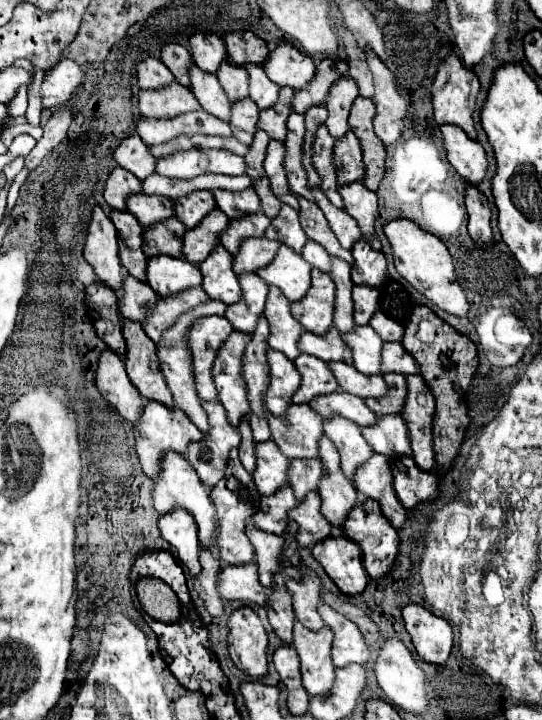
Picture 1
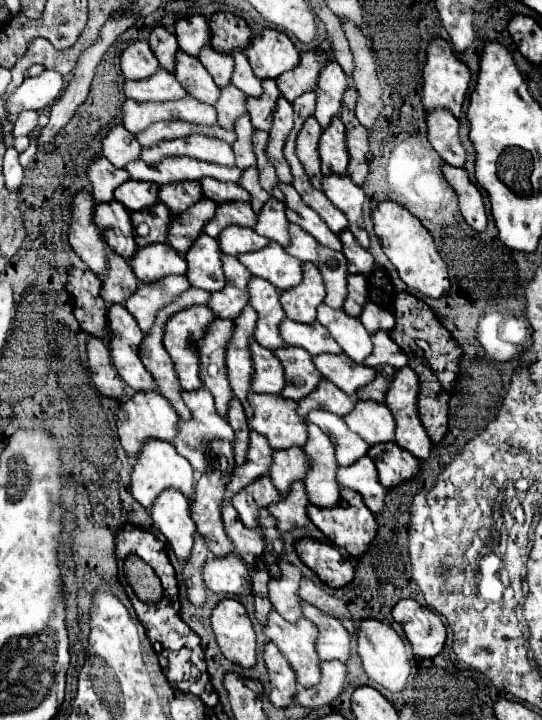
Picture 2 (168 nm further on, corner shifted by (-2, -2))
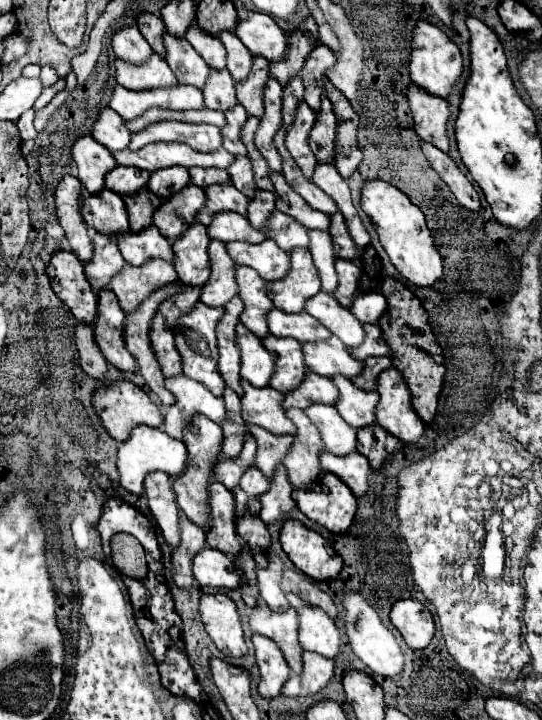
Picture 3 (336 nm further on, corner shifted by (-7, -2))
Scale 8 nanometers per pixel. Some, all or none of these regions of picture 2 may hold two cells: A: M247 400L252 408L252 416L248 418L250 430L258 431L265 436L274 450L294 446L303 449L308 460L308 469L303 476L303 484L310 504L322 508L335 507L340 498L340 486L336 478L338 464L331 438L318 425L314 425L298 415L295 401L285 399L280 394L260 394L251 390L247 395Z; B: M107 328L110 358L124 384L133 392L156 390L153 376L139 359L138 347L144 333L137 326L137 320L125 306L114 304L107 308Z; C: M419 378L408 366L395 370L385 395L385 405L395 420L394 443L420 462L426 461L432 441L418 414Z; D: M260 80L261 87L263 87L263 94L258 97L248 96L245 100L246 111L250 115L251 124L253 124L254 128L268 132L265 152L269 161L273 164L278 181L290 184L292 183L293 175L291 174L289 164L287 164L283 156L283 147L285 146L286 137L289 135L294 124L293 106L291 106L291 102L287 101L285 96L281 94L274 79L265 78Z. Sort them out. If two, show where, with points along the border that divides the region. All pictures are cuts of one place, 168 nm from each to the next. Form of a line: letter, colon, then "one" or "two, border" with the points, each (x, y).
A: two, border (303, 419), (307, 436), (302, 447)
B: one
C: one
D: two, border (280, 93), (273, 105), (272, 120), (268, 132)

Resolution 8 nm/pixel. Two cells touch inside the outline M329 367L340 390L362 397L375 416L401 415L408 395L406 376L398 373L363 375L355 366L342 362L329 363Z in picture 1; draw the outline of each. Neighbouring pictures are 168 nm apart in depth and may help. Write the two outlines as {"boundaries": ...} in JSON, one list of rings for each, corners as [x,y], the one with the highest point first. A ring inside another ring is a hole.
{"boundaries":[[[[342,362],[329,363],[331,371],[342,392],[358,395],[362,399],[378,400],[389,391],[384,376],[368,376],[360,373],[355,366]]],[[[387,373],[383,376],[389,389],[387,395],[378,400],[365,399],[365,403],[375,416],[400,416],[407,402],[406,376],[398,373]]]]}

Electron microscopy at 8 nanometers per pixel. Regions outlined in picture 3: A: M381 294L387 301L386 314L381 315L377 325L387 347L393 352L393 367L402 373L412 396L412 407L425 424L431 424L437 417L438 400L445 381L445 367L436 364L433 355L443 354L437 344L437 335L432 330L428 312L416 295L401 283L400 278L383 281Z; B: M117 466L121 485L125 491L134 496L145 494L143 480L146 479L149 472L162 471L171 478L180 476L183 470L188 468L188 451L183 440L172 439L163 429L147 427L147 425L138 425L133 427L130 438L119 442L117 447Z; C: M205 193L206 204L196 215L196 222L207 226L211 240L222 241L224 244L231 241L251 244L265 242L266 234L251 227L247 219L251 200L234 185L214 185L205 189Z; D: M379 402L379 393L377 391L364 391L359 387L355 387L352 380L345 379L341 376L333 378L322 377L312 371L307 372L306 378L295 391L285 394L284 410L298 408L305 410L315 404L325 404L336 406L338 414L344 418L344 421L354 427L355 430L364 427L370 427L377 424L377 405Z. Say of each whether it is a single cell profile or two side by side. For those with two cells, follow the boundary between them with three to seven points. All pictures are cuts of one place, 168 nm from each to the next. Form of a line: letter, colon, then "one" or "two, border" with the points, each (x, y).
A: one
B: one
C: two, border (246, 217), (232, 210), (223, 211), (219, 212), (211, 220), (209, 226)
D: two, border (332, 378), (331, 381), (338, 390), (335, 405)

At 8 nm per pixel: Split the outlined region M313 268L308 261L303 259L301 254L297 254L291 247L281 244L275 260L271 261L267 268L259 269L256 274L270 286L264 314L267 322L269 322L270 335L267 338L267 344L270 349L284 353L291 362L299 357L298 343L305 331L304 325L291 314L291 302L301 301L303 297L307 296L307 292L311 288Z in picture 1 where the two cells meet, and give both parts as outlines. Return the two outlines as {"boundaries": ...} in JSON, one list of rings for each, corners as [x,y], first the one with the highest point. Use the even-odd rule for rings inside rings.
{"boundaries":[[[[281,244],[278,256],[267,268],[259,269],[257,276],[264,279],[269,286],[275,286],[288,301],[301,301],[311,288],[313,266],[295,253],[291,247]]],[[[270,286],[270,292],[265,304],[265,318],[269,322],[269,338],[267,344],[270,349],[284,353],[289,361],[299,357],[298,343],[304,325],[291,314],[291,302],[275,286]]]]}

